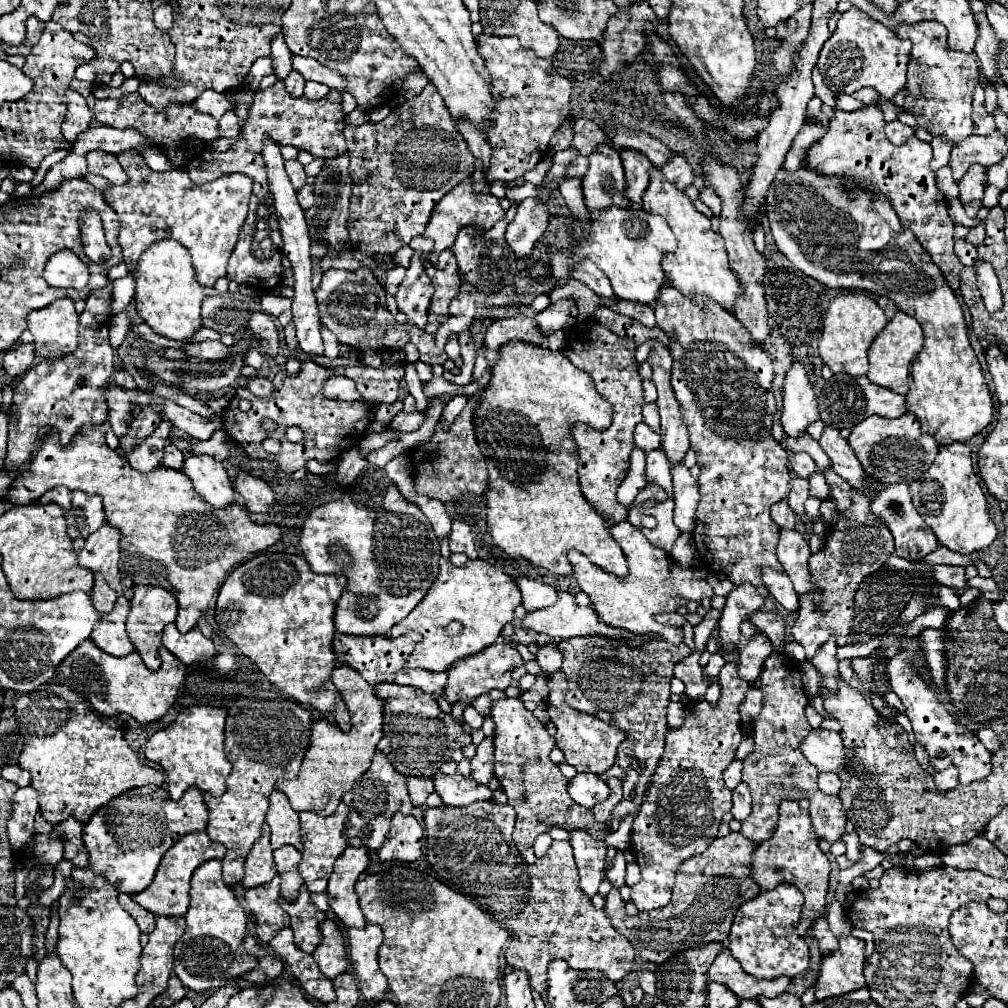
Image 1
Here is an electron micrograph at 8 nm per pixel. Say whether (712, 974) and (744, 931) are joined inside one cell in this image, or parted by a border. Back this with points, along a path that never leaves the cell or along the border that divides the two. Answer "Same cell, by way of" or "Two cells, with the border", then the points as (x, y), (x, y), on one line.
Two cells, with the border (726, 945), (730, 949), (730, 954), (740, 963), (742, 970), (751, 974), (754, 978), (772, 979), (778, 978), (778, 976), (787, 976), (791, 979)

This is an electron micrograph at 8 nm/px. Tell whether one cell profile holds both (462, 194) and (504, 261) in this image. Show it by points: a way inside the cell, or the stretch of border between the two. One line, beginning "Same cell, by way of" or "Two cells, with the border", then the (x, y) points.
Two cells, with the border (451, 249), (458, 232), (463, 227), (477, 227), (477, 229), (489, 230), (496, 222), (504, 218), (505, 213)

